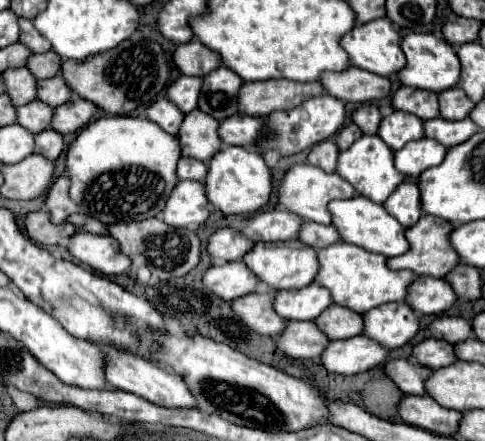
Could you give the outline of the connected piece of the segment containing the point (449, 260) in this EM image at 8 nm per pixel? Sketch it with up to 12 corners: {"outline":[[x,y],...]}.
{"outline":[[425,214],[407,228],[409,252],[391,270],[445,278],[461,264],[453,224]]}

